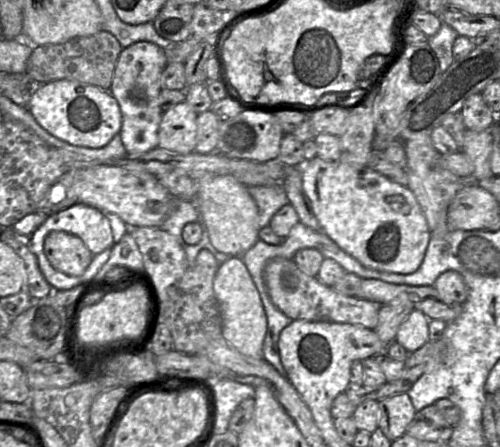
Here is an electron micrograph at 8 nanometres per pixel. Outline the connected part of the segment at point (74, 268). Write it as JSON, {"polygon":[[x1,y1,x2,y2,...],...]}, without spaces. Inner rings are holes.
{"polygon":[[52,231,45,237,44,254,54,269,69,276,81,276,94,257,80,238,64,231]]}

